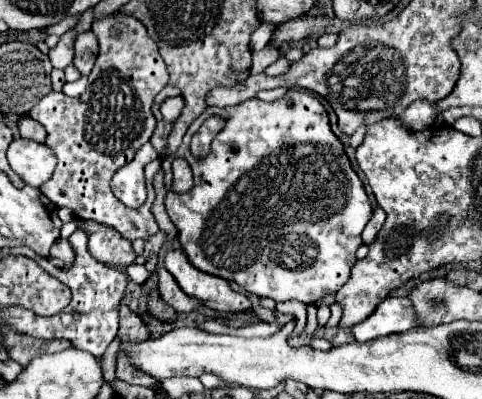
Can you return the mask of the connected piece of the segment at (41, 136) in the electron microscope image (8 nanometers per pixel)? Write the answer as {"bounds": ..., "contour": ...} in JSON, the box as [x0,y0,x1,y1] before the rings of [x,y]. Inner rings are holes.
{"bounds":[18,117,46,143],"contour":[[[32,117],[20,119],[18,129],[20,129],[20,137],[24,137],[24,139],[36,141],[36,143],[44,143],[44,141],[46,141],[46,131],[44,131],[42,125],[40,125],[38,121],[34,121]]]}

